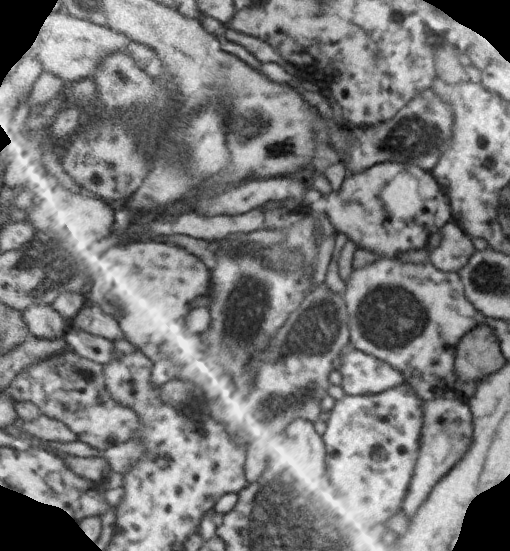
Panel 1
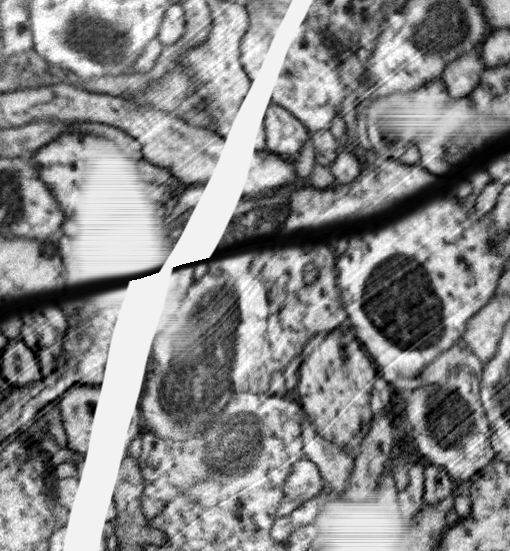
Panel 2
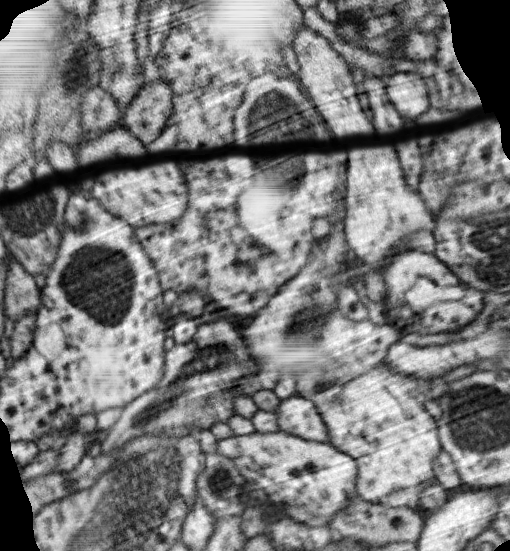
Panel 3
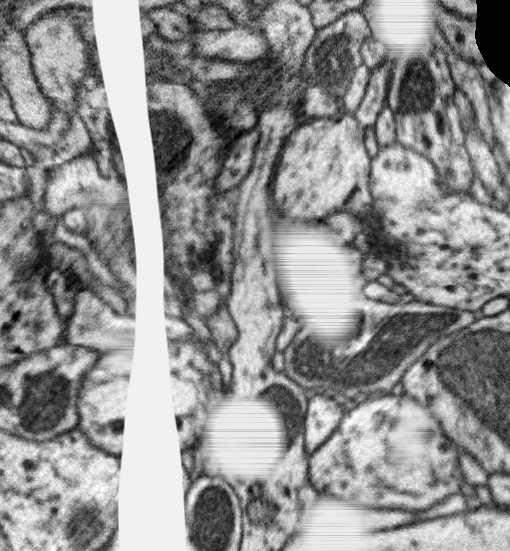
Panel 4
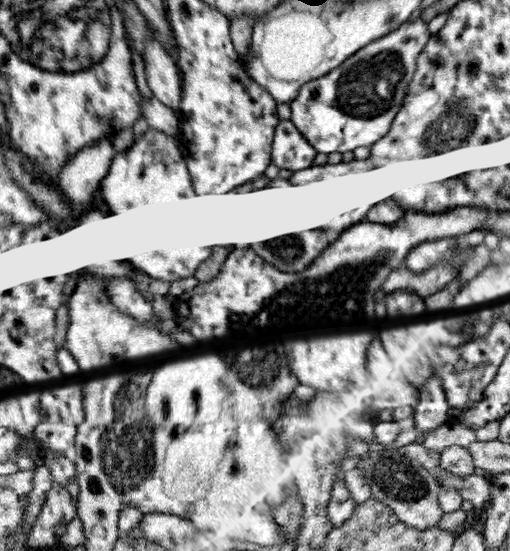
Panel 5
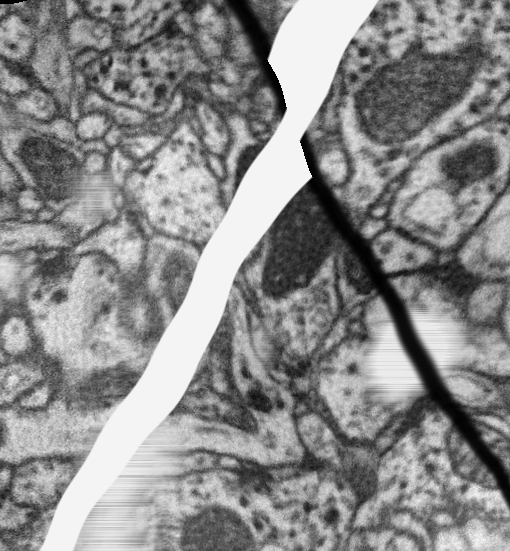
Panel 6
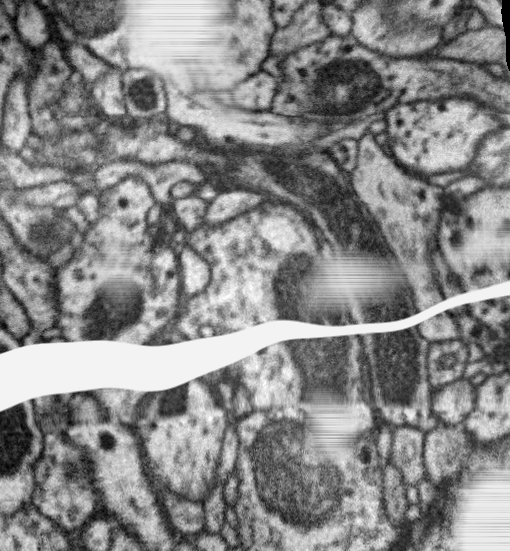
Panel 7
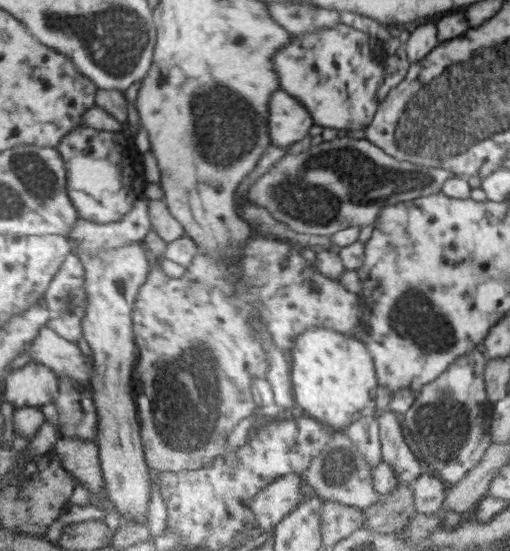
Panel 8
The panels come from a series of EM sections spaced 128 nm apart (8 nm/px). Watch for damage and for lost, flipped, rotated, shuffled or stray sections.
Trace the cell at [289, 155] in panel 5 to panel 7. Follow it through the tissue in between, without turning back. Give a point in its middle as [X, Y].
[251, 96]

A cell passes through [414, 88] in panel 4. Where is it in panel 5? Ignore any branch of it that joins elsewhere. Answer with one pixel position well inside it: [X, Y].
[468, 372]

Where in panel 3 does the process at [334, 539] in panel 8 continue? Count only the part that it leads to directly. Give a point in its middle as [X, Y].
[98, 112]

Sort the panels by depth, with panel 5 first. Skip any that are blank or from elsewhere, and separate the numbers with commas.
5, 6, 1, 4, 8, 3, 2, 7

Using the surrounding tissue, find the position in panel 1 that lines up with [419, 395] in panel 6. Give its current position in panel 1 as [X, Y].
[437, 225]

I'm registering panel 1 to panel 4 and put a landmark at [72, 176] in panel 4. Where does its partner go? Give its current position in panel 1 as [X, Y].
[227, 68]

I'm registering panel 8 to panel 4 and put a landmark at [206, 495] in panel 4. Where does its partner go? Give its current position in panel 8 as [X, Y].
[120, 73]

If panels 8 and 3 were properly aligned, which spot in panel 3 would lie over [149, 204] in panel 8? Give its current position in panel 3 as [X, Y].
[364, 293]

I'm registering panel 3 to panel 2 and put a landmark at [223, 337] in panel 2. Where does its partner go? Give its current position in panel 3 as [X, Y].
[270, 169]

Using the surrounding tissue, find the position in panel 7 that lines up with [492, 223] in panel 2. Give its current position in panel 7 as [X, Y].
[20, 249]

